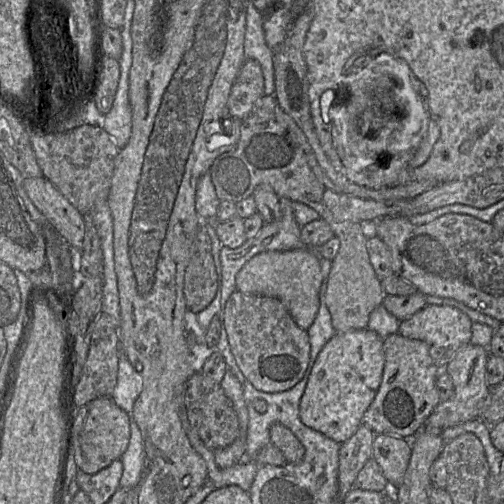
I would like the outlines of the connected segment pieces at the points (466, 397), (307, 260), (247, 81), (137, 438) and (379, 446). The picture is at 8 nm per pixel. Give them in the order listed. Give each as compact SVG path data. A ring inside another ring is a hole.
M470 342L457 350L445 366L453 382L453 395L448 400L440 402L432 410L422 429L444 430L467 421L480 419L490 403L490 387L486 382L486 363L489 354L489 349Z
M301 248L290 251L266 251L253 256L236 275L236 290L251 295L278 298L294 322L303 330L313 323L320 305L322 258L317 250Z
M245 59L227 102L231 116L244 120L263 95L264 79L261 66L254 59Z
M127 414L130 418L131 434L128 447L120 458L123 464L123 473L119 482L121 489L132 489L137 486L143 479L145 467L145 450L141 431L133 415Z
M375 434L371 458L379 464L391 489L402 482L410 457L409 440L389 434Z

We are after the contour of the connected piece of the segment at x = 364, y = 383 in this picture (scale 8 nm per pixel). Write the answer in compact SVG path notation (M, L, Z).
M366 329L336 332L314 362L299 402L302 423L338 443L358 429L380 386L385 356L383 338Z

